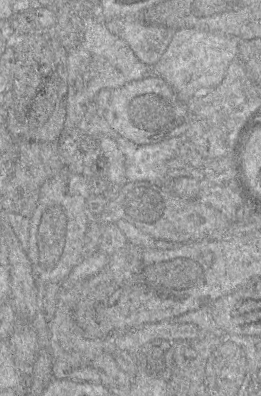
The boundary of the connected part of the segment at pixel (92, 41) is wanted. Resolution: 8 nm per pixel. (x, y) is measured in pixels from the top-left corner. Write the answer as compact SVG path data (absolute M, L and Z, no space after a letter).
M84 16L84 39L67 53L67 99L65 129L81 128L87 105L102 89L114 90L131 81L151 75L151 67L142 63L129 45L109 32L99 17Z

